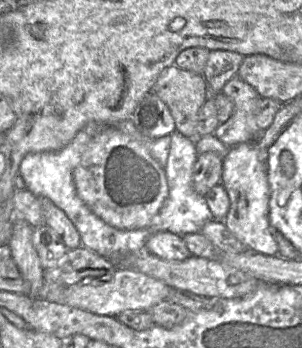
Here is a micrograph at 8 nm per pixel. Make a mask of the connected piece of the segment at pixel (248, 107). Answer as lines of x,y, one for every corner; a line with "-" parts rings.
234,77
220,92
234,102
235,110
226,122
216,128
213,135
228,147
256,141
262,133
255,116
260,99
257,91
239,77

